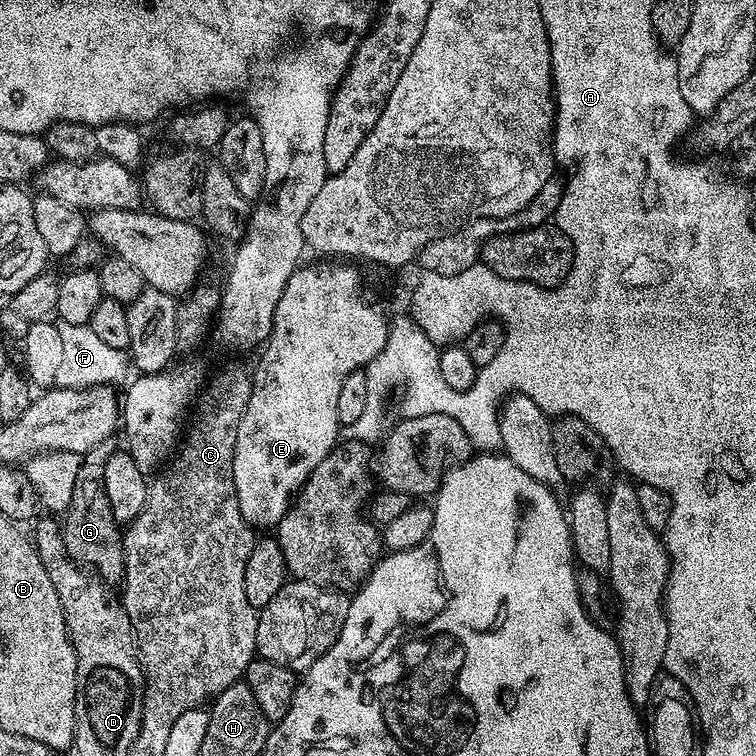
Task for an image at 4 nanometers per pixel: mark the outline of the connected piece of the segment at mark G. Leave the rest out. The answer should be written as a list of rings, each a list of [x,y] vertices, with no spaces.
[[[111,439],[103,440],[98,442],[98,446],[83,453],[78,478],[74,482],[74,498],[67,512],[63,513],[62,527],[69,560],[74,560],[81,566],[91,566],[95,575],[105,584],[116,586],[124,578],[124,538],[121,525],[117,524],[110,510],[110,498],[106,498],[104,489],[104,467],[112,457],[112,443]]]

